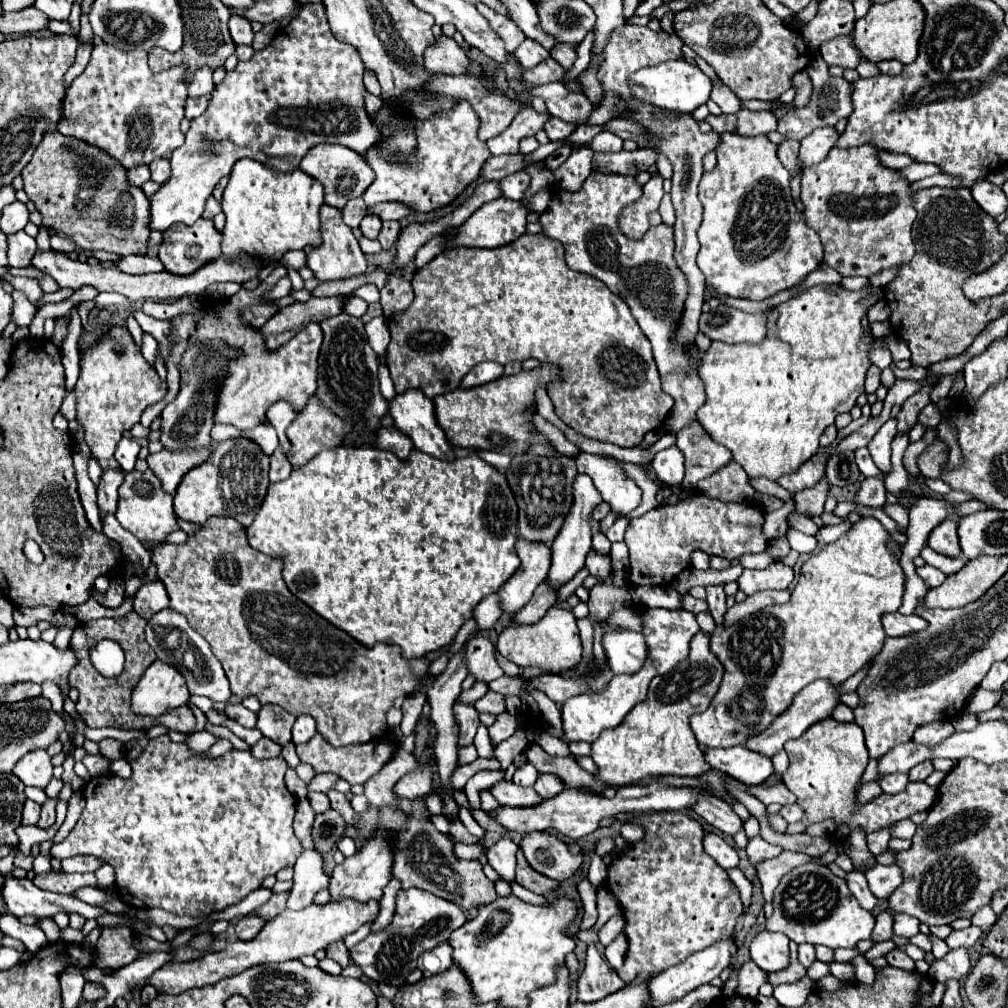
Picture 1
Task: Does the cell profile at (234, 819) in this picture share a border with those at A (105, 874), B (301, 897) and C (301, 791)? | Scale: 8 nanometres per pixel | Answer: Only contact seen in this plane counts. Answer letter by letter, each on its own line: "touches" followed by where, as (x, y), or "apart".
A: touches (113, 872)
B: touches (296, 858)
C: touches (287, 787)

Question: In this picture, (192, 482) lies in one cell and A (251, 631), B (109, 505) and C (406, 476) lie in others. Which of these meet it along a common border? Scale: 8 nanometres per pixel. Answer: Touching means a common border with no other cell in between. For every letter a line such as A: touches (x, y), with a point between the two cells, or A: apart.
A: touches (227, 517)
B: apart
C: touches (259, 508)

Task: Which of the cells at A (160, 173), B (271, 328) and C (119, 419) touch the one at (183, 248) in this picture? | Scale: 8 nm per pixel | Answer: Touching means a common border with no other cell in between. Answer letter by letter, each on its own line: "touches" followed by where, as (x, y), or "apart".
A: apart
B: apart
C: apart

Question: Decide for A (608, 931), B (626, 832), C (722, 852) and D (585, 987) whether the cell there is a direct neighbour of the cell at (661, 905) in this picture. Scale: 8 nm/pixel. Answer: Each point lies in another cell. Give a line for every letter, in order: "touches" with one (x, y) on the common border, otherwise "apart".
A: touches (624, 921)
B: touches (638, 839)
C: touches (710, 855)
D: touches (621, 978)

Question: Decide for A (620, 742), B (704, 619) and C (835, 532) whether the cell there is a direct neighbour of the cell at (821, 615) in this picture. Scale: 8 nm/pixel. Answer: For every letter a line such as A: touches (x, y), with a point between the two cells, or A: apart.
A: touches (713, 696)
B: touches (714, 620)
C: touches (837, 539)

